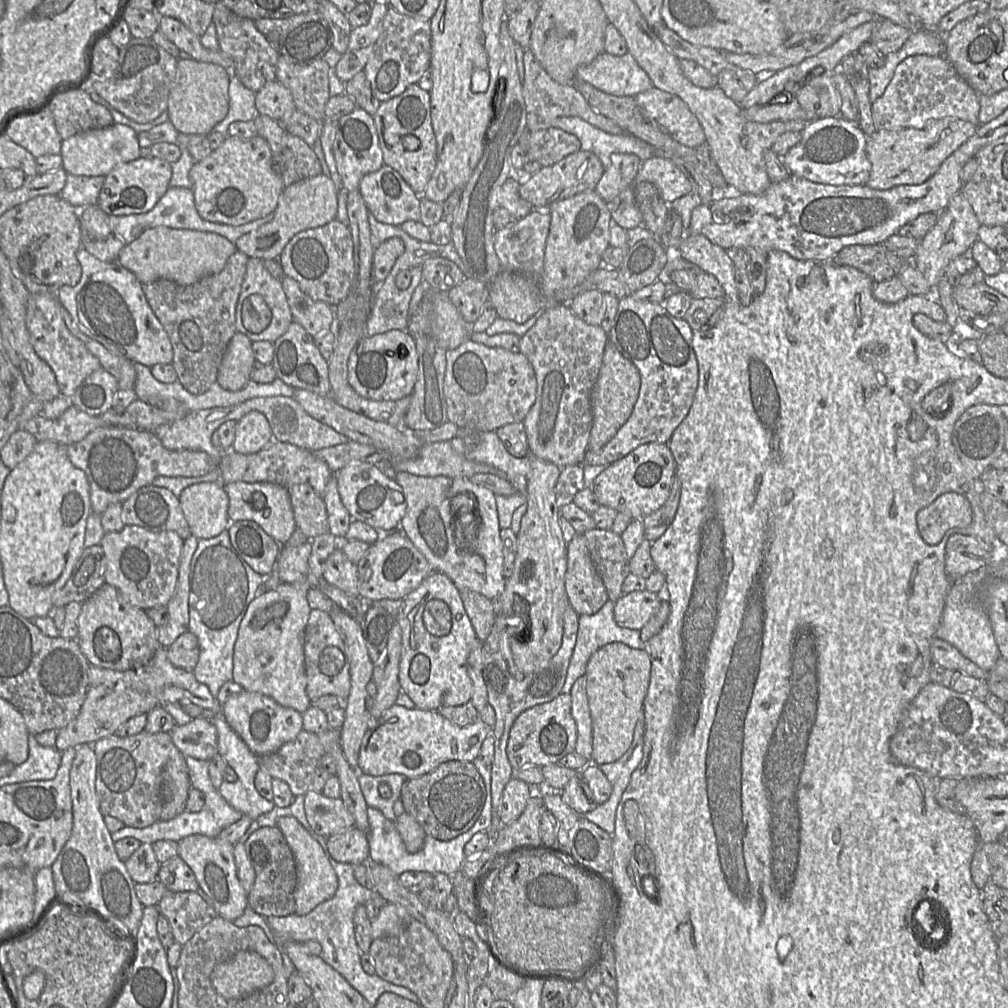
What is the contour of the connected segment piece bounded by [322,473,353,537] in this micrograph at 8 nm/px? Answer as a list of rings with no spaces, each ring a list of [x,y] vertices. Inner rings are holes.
[[[336,473],[332,474],[322,496],[326,504],[329,532],[336,537],[344,537],[353,519],[342,503]]]

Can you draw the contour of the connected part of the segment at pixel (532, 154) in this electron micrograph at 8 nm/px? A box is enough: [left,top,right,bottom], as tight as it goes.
[526,127,581,167]

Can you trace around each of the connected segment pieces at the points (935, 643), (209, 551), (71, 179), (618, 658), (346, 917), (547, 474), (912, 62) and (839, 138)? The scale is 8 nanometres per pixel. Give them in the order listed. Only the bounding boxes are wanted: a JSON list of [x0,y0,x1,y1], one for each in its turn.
[[930,637,990,681],[189,530,269,697],[60,173,104,209],[586,642,651,763],[268,859,418,1006],[496,455,568,675],[873,55,979,130],[782,115,872,186]]

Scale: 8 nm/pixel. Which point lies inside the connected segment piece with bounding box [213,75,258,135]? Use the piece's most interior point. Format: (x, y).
(242, 107)

